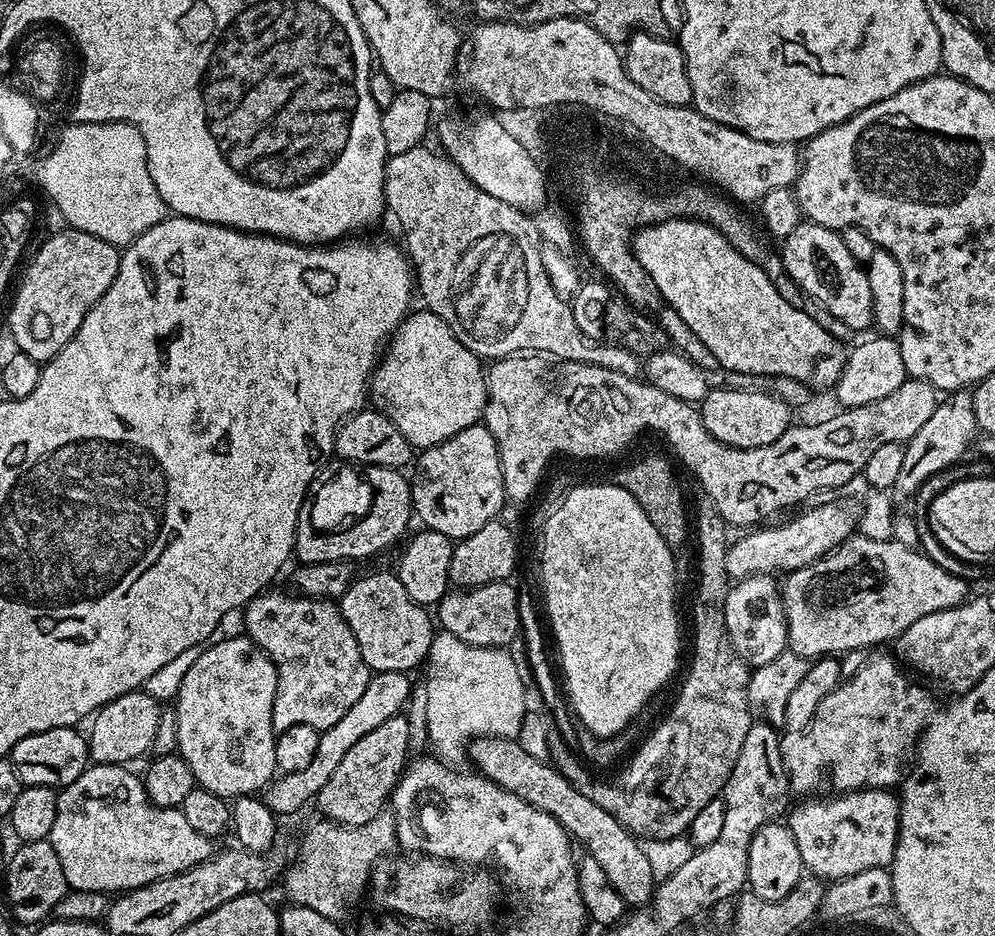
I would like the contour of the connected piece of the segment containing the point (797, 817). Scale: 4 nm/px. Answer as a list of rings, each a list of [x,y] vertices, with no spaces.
[[[862,788],[831,798],[833,800],[805,799],[808,800],[805,804],[787,813],[786,823],[794,834],[794,842],[798,842],[798,854],[802,854],[805,869],[817,880],[835,882],[862,874],[862,870],[888,868],[900,832],[897,793],[886,788]]]

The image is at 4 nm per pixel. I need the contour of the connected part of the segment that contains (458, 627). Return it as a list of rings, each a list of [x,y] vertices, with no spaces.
[[[495,580],[486,586],[445,592],[438,605],[439,627],[454,634],[454,638],[462,638],[462,642],[470,646],[504,648],[512,639],[521,635],[518,592],[517,589],[512,589],[512,586],[511,583]]]

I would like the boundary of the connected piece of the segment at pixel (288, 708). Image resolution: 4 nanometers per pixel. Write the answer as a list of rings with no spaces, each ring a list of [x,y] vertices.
[[[265,590],[260,595],[255,596],[243,609],[243,614],[244,631],[248,639],[253,640],[272,659],[272,665],[276,668],[276,697],[274,698],[274,714],[272,715],[274,730],[279,734],[290,730],[290,726],[314,726],[321,730],[334,726],[334,722],[338,722],[338,718],[342,718],[346,714],[346,710],[350,710],[350,706],[354,706],[354,702],[358,702],[362,690],[366,690],[370,679],[370,669],[366,666],[366,662],[358,650],[358,638],[354,638],[354,630],[350,630],[350,626],[346,626],[346,618],[342,618],[339,607],[331,599],[299,594],[287,596],[284,592],[272,591]]]

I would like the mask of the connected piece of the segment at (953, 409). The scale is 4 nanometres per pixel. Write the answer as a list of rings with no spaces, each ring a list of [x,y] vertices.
[[[961,390],[945,395],[937,403],[934,414],[930,414],[930,419],[922,425],[922,430],[918,430],[918,434],[914,434],[911,440],[904,444],[902,471],[898,473],[898,482],[894,489],[895,495],[908,496],[907,498],[915,497],[918,486],[922,486],[922,482],[926,482],[926,478],[930,478],[930,474],[938,474],[951,464],[961,463],[965,459],[964,451],[971,444],[973,447],[977,436],[972,392]]]

